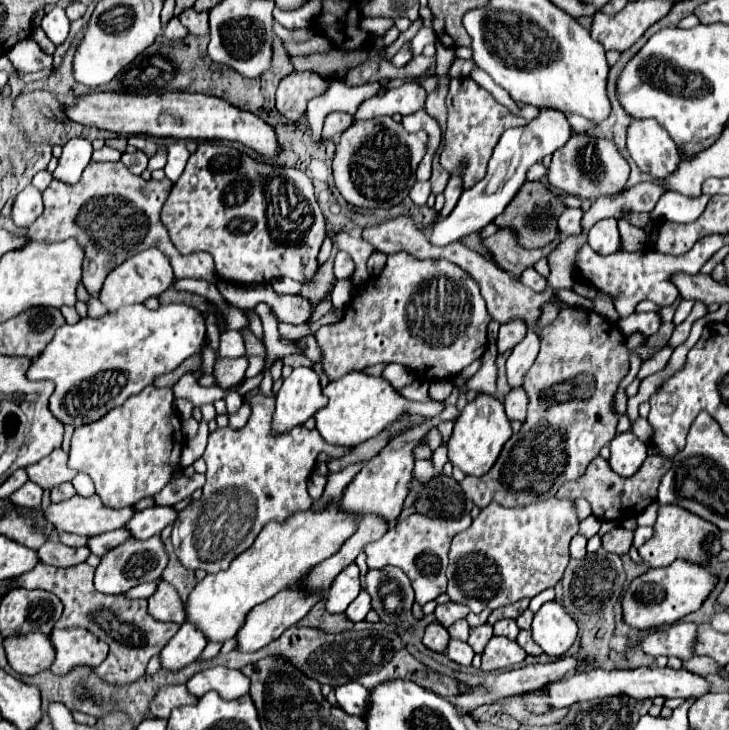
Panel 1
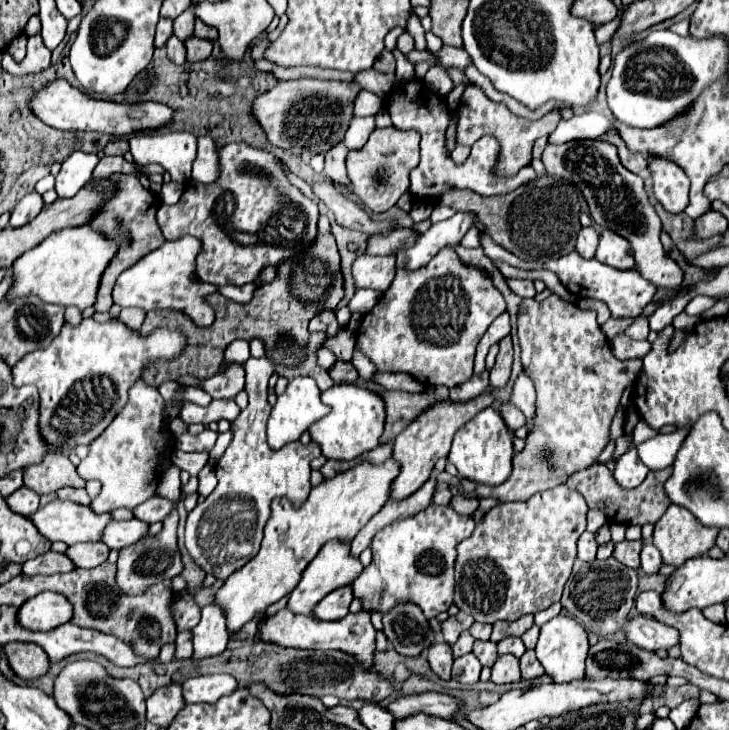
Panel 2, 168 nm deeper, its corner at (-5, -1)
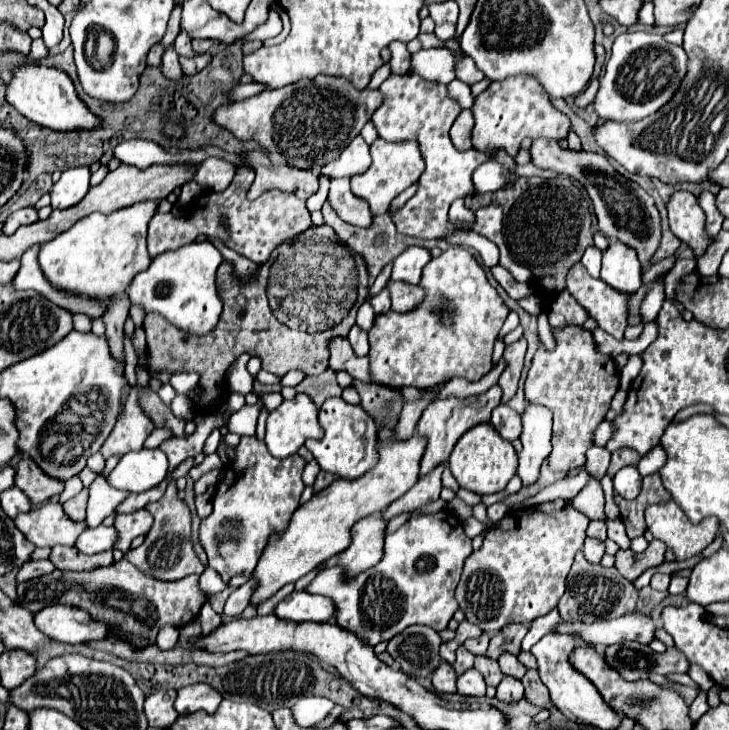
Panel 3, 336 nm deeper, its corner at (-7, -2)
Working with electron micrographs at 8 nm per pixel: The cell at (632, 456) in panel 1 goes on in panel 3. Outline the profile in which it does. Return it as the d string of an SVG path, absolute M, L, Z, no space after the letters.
M626 465L614 475L614 491L624 499L638 497L640 485L642 485L642 475L634 465Z

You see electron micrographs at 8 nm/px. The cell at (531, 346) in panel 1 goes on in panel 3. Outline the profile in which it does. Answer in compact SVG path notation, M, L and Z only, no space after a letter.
M526 403L522 413L522 435L520 441L524 449L520 451L518 459L518 475L524 485L530 485L538 479L538 471L542 461L552 451L552 415L550 409L536 403Z

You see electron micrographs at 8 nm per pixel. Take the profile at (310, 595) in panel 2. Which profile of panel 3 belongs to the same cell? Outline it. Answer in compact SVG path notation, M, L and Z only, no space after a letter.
M380 513L360 519L352 527L350 547L336 555L336 565L344 569L346 577L354 579L356 575L374 567L380 561L384 545L384 529L386 523L380 519Z

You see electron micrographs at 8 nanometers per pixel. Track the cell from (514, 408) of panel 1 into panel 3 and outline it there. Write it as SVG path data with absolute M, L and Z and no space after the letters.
M498 405L494 411L492 411L492 419L490 419L492 427L506 439L506 441L514 441L520 437L520 431L522 431L522 421L520 421L520 415L508 407L508 405Z

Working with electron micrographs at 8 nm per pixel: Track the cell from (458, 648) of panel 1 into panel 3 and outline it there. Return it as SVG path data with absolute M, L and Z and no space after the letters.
M474 667L464 671L460 677L458 677L458 693L460 695L476 695L476 697L482 697L486 693L486 683L484 683L484 677L480 671L476 671Z

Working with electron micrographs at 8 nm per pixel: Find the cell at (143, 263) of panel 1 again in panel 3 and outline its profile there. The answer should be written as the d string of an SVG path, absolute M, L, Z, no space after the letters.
M194 241L172 251L164 251L152 259L146 271L138 273L132 279L128 287L130 303L142 307L146 313L160 313L166 321L170 321L172 325L176 325L178 329L190 335L206 335L216 327L222 315L222 301L218 299L218 293L216 293L216 269L220 263L222 263L222 255L210 241Z

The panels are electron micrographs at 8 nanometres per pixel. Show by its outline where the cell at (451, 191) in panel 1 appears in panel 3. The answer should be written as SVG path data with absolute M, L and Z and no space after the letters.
M462 109L462 113L456 117L452 129L450 129L450 137L452 137L452 143L458 151L468 151L472 149L472 143L470 143L470 129L474 127L472 123L472 113L470 109Z

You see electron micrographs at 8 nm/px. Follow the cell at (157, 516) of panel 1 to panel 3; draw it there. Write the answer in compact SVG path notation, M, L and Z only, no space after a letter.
M98 525L96 529L86 529L80 537L78 537L78 549L86 555L94 555L100 551L108 551L116 545L118 541L118 531L116 527L106 527L106 525Z

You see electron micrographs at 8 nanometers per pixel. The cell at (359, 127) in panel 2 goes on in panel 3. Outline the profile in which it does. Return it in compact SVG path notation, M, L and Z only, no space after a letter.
M356 135L350 145L340 153L338 159L322 167L322 173L328 177L354 177L364 173L370 167L370 151L362 135Z

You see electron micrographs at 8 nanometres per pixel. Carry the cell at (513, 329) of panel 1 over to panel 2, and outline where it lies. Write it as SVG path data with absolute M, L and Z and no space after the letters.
M506 336L504 340L500 340L500 352L496 356L494 368L490 370L490 386L492 388L504 388L508 384L510 370L512 370L512 356L514 356L512 338Z

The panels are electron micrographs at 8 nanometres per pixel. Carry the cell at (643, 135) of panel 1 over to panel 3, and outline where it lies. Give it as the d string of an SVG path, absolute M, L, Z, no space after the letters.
M674 191L666 201L666 209L672 233L686 241L696 257L702 255L710 239L706 239L704 211L700 209L696 197L690 191Z

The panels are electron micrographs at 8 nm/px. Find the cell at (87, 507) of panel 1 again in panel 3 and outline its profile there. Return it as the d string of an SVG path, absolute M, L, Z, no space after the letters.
M46 503L22 513L14 519L14 523L36 547L76 545L78 535L88 527L86 521L72 521L60 503Z

